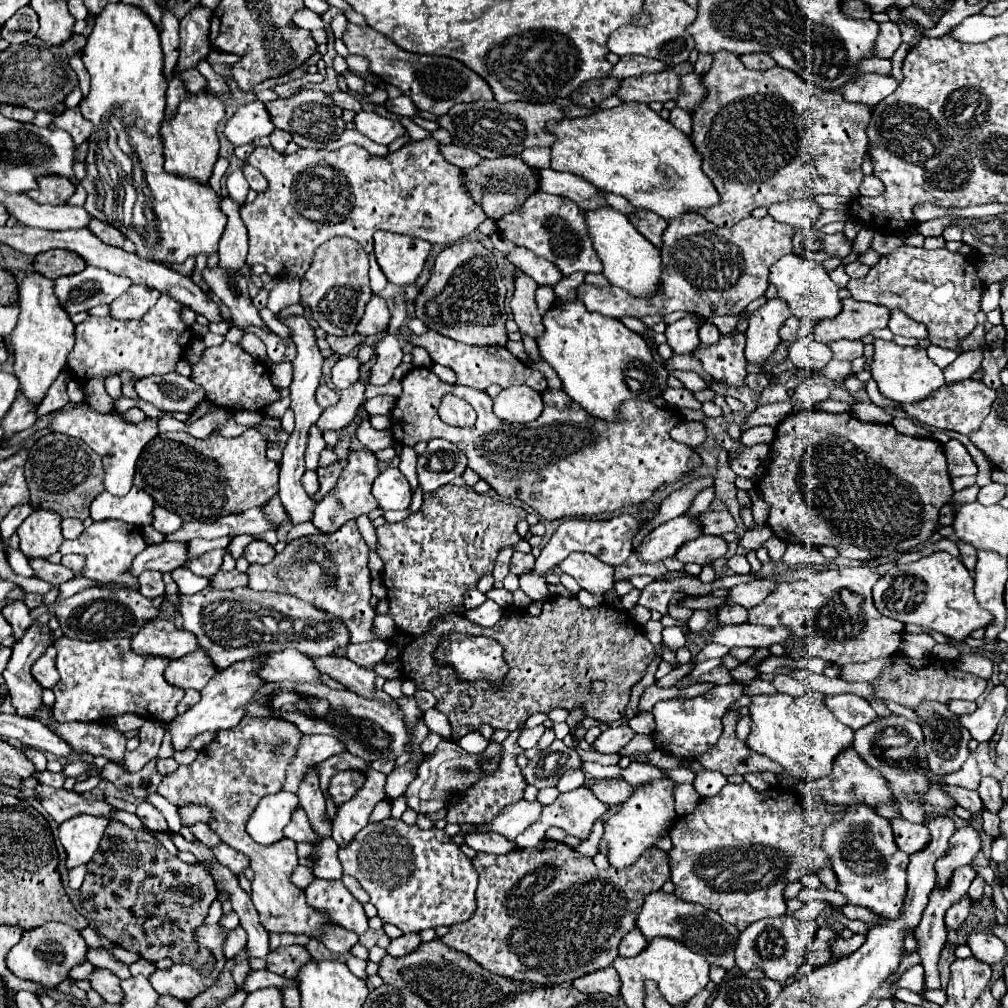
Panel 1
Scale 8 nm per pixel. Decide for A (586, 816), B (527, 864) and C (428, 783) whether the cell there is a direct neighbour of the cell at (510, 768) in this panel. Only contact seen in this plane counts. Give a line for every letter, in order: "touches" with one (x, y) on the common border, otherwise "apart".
A: apart
B: apart
C: touches (492, 772)

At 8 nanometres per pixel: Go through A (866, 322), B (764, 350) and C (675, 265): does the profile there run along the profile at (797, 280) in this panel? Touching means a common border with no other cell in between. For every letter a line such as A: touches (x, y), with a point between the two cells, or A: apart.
A: touches (826, 317)
B: touches (787, 304)
C: touches (773, 263)

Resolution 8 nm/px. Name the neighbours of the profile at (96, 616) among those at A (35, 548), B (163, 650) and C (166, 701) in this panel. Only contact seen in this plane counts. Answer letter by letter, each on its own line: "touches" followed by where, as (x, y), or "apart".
A: apart
B: touches (145, 625)
C: touches (95, 640)

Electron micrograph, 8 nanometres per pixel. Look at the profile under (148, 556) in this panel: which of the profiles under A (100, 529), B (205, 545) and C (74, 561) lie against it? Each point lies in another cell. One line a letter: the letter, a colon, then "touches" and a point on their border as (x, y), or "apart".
A: touches (132, 563)
B: touches (187, 554)
C: apart

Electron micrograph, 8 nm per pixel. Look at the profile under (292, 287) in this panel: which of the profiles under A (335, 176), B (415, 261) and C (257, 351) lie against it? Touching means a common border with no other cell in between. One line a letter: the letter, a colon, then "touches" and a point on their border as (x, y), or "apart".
A: touches (290, 274)
B: apart
C: apart

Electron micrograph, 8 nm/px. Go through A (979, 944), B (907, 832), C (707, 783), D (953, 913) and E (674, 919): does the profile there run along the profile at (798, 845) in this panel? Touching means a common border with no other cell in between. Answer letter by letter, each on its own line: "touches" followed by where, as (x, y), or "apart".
A: apart
B: apart
C: touches (715, 793)
D: apart
E: touches (708, 909)

